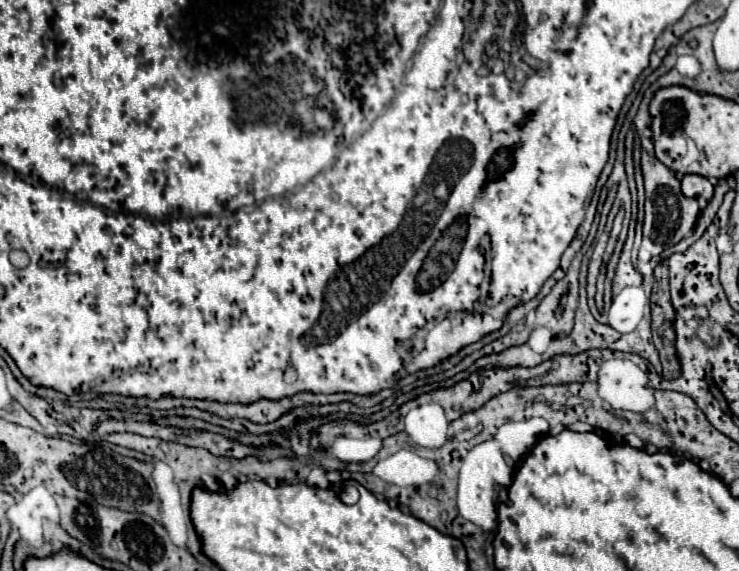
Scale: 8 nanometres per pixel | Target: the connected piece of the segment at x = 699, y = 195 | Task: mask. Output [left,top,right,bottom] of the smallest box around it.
[681,174,715,202]

